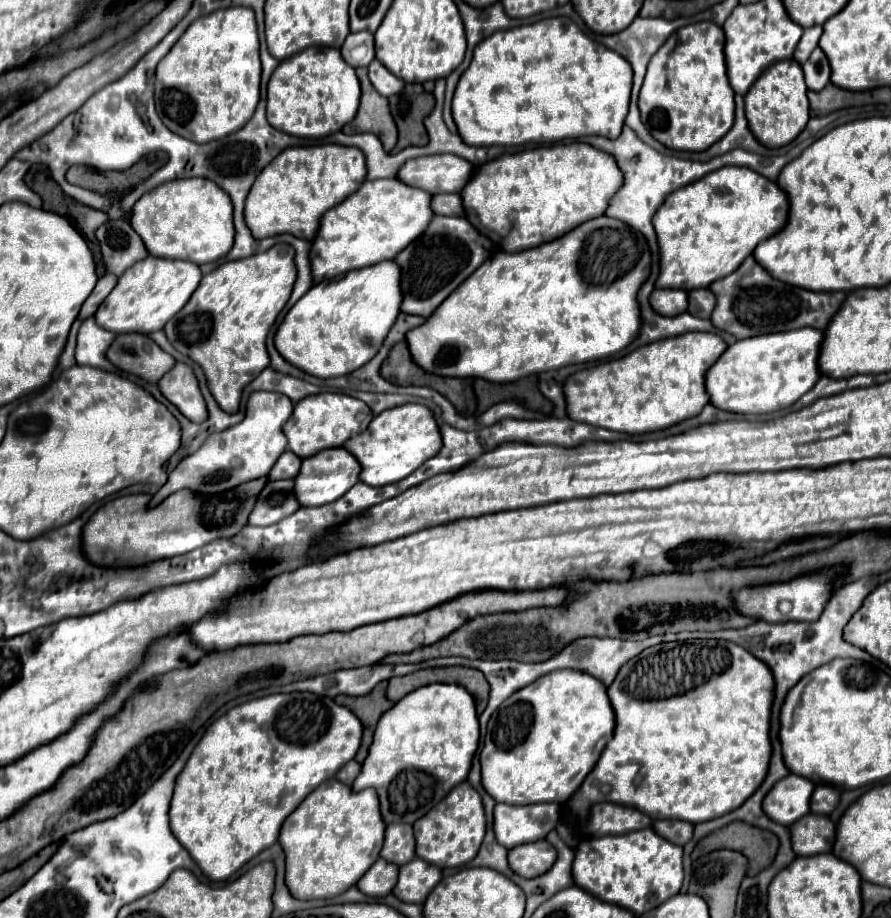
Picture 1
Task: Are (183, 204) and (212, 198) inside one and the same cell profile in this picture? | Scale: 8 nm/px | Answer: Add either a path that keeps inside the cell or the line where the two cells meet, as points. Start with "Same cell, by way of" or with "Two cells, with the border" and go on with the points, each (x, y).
Same cell, by way of (212, 192)

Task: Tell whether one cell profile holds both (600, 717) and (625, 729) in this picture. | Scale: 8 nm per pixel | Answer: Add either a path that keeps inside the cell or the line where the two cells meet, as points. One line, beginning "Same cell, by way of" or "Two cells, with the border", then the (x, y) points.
Two cells, with the border (574, 793), (582, 786), (584, 779), (592, 771), (604, 747), (614, 734), (615, 715), (607, 694), (607, 688)

